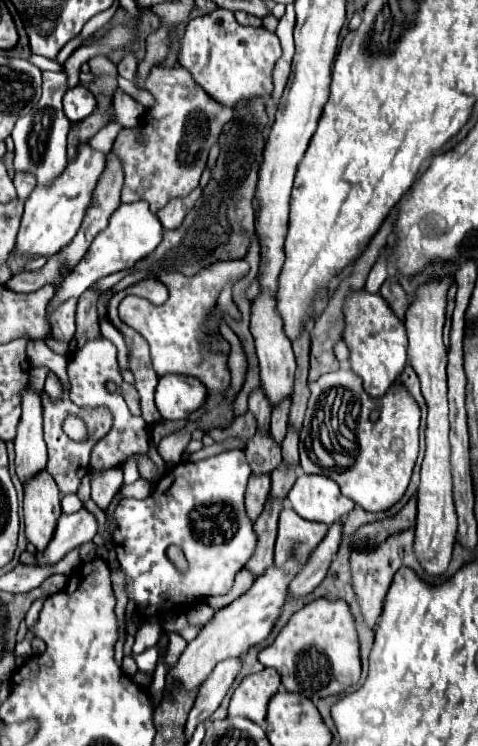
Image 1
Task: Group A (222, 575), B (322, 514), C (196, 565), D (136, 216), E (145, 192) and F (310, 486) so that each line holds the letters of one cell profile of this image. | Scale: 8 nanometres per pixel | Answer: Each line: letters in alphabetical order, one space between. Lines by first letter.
A C
B F
D
E

